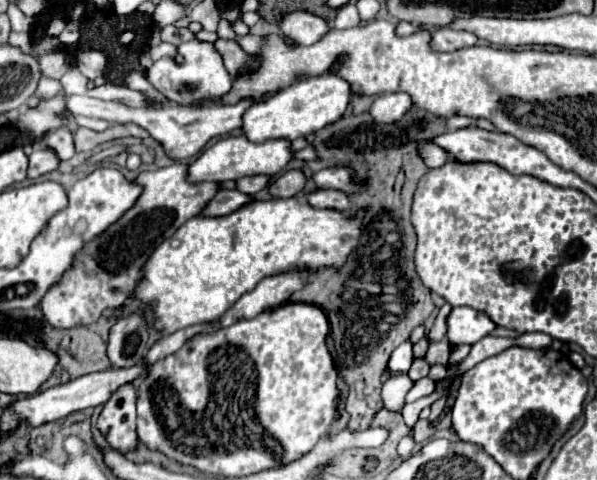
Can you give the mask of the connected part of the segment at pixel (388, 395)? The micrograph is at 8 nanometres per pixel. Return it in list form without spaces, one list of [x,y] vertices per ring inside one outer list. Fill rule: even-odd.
[[[406,374],[392,376],[390,380],[386,380],[382,386],[382,402],[384,402],[386,410],[400,412],[404,408],[404,398],[410,388],[412,388],[412,380]]]

